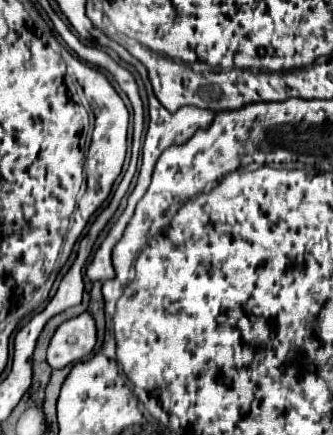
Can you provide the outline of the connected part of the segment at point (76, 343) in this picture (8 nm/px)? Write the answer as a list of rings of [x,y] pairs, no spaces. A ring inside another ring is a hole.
[[[88,312],[62,322],[48,346],[48,364],[52,370],[78,362],[96,346],[96,324]]]

